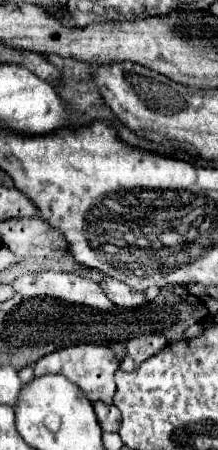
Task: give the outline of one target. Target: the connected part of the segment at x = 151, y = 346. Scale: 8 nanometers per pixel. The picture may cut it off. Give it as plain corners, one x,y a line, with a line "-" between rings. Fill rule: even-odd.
144,334
138,338
132,338
124,344
124,370
130,372
132,368
136,368
138,364
142,364
142,360
154,356
154,352
158,352
162,346
166,344
166,338
162,334

